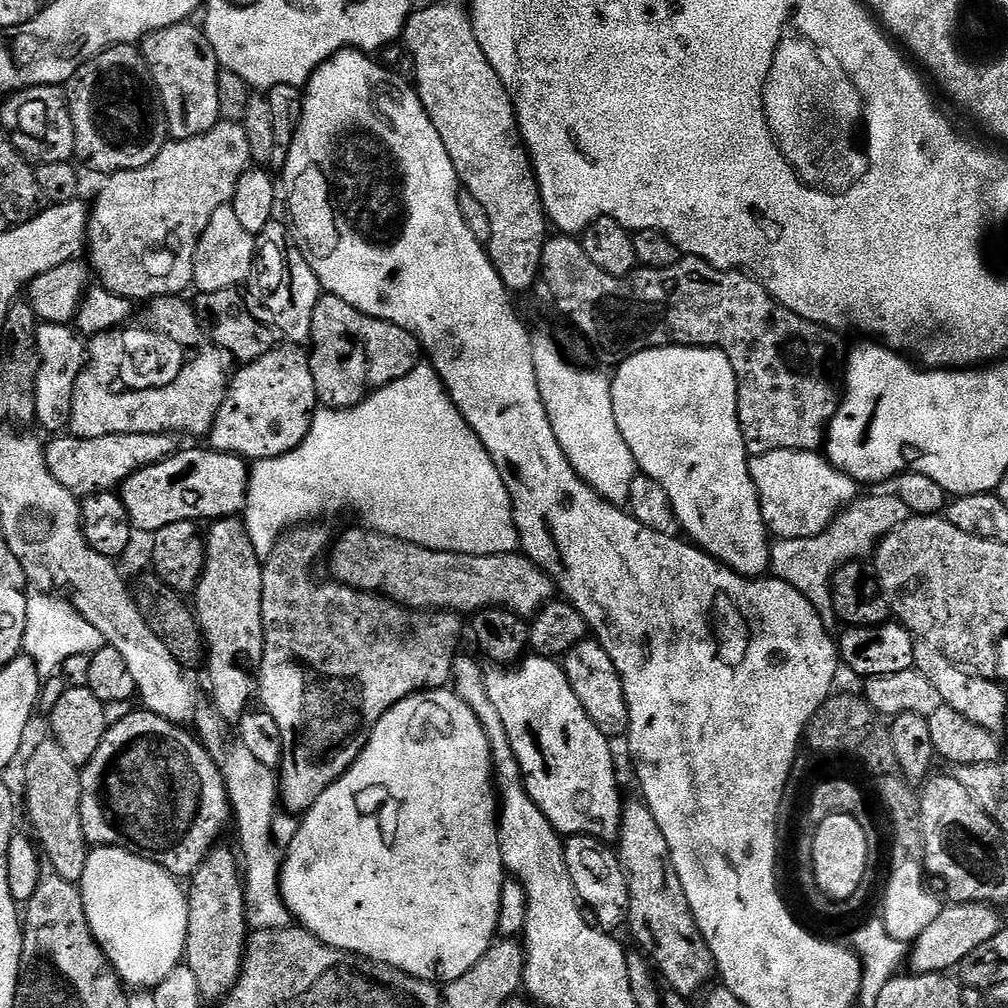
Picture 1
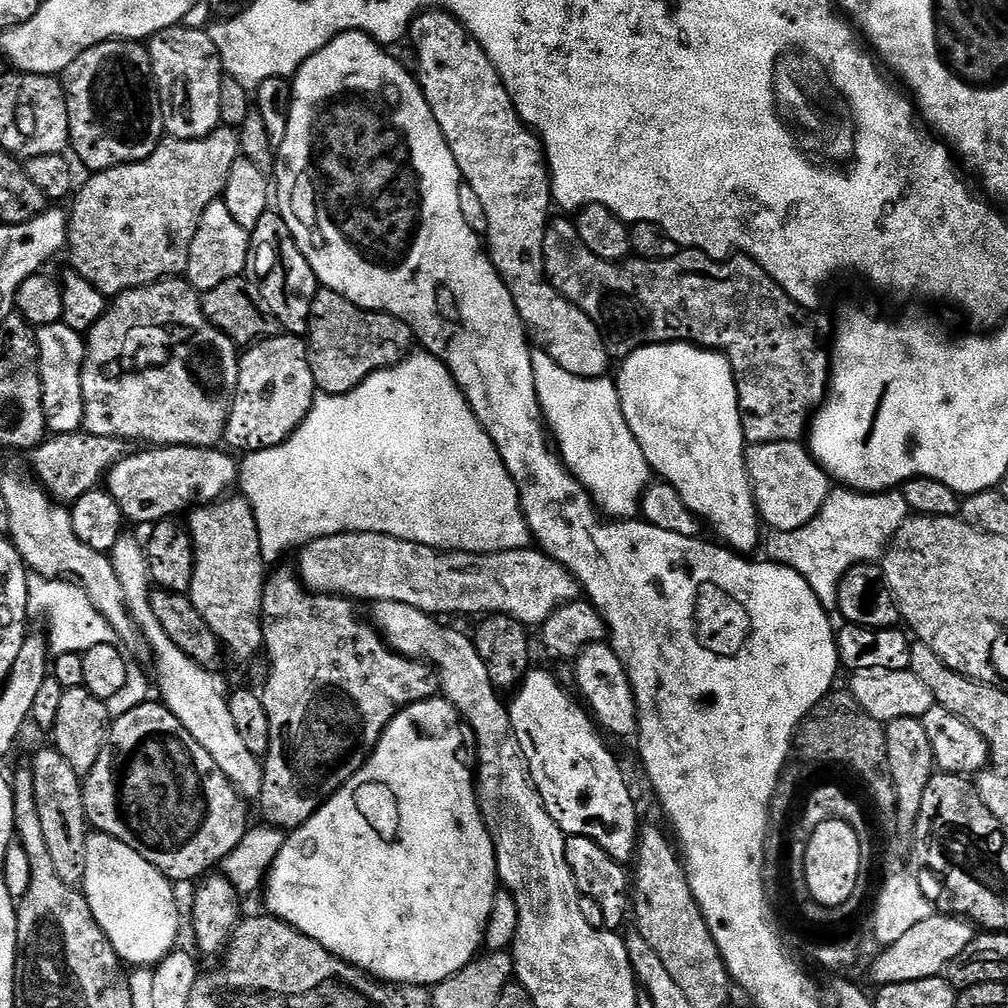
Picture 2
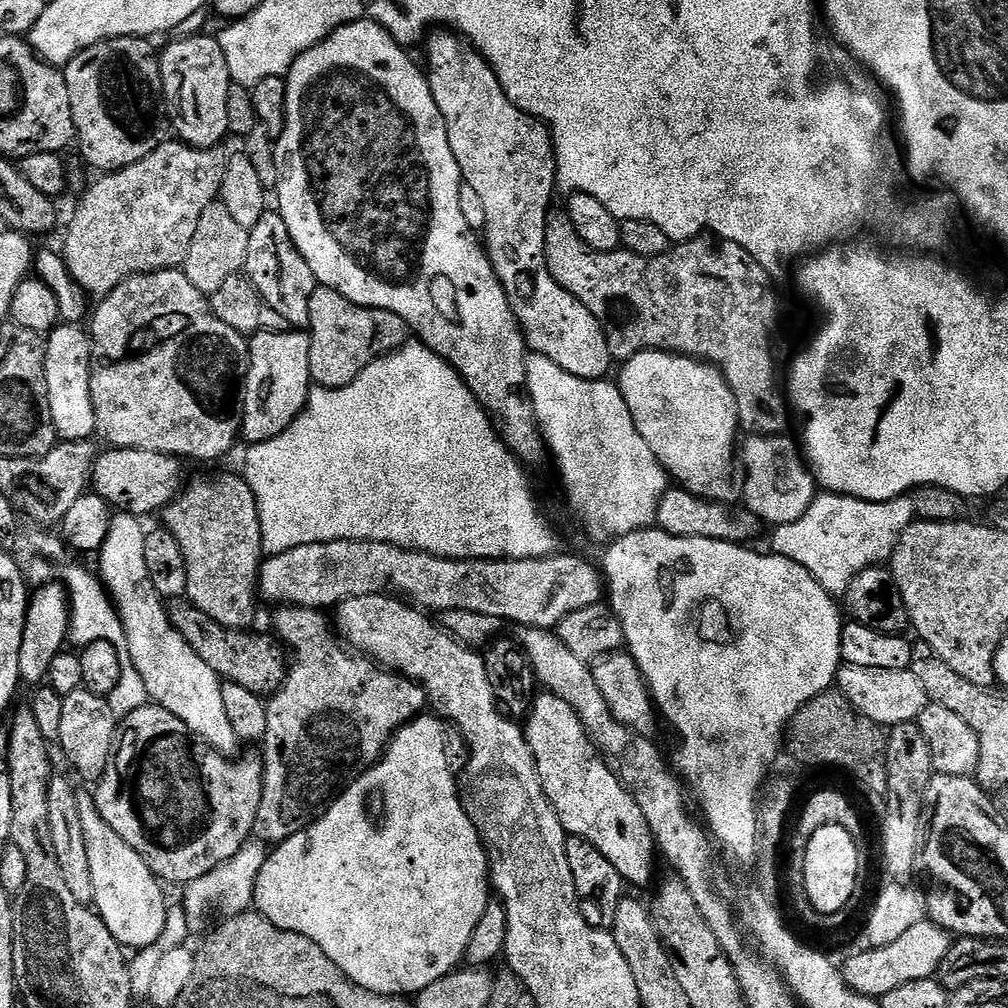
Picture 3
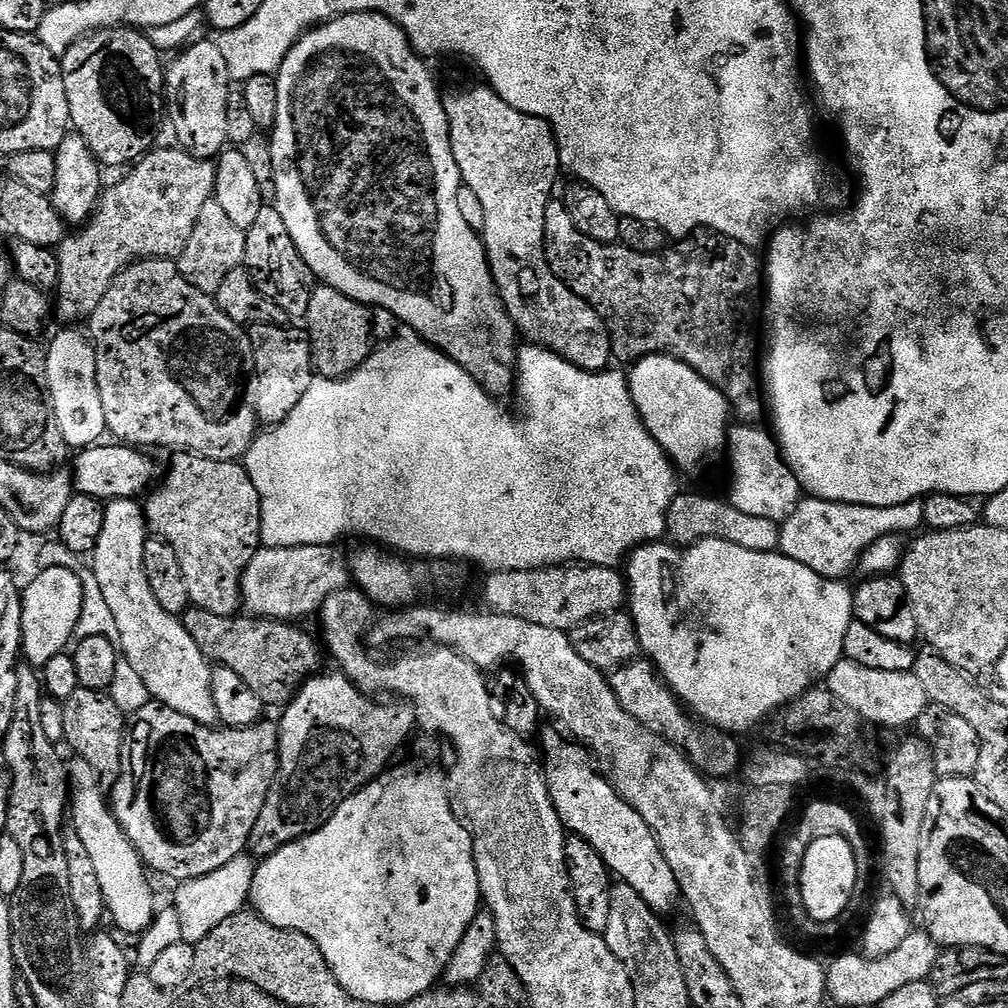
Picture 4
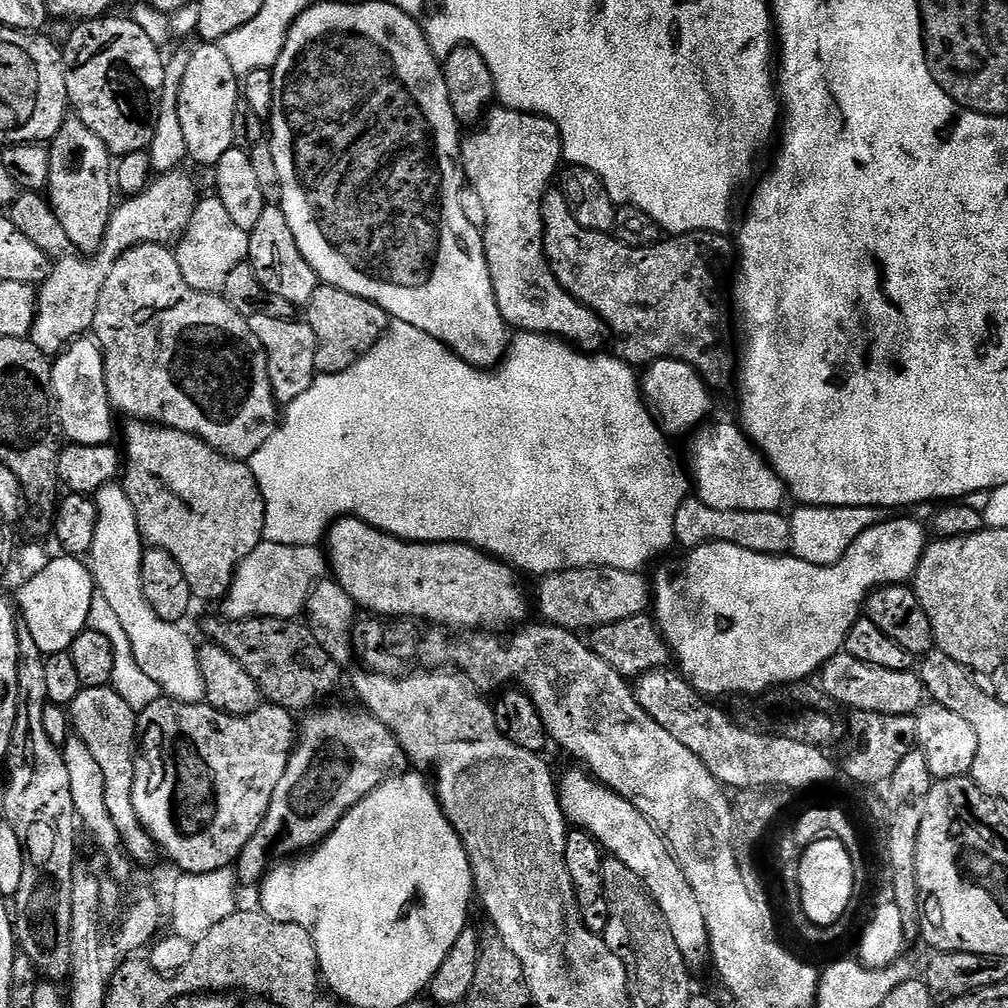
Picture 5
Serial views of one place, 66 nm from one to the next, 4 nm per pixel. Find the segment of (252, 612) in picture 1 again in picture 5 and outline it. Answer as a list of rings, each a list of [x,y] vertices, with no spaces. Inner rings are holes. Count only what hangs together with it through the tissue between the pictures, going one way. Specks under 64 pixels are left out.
[[[132,420],[124,428],[124,444],[122,443],[122,456],[126,463],[122,468],[122,487],[124,493],[130,498],[134,508],[134,514],[138,518],[140,536],[144,539],[145,545],[161,548],[172,559],[172,563],[182,570],[186,576],[186,582],[190,586],[193,597],[199,600],[223,601],[224,595],[228,593],[228,588],[232,584],[232,579],[236,573],[236,567],[252,553],[264,540],[264,499],[260,493],[260,488],[256,485],[256,479],[251,467],[245,461],[231,460],[229,456],[224,456],[220,452],[215,452],[204,440],[199,440],[196,436],[191,436],[188,432],[178,432],[173,428],[166,428],[159,424],[145,422],[142,420]]]

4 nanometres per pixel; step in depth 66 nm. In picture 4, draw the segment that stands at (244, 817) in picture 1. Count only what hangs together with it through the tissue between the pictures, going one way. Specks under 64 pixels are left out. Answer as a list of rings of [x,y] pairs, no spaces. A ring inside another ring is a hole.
[[[136,500],[107,501],[102,534],[98,537],[98,546],[90,554],[90,567],[98,578],[98,586],[102,586],[114,622],[118,622],[118,647],[123,659],[134,666],[138,678],[146,682],[148,695],[155,703],[178,710],[178,714],[186,714],[186,718],[194,718],[199,724],[215,725],[213,665],[205,659],[202,650],[198,650],[198,642],[190,638],[181,617],[162,610],[148,581],[144,562],[148,539],[148,521],[144,519],[143,507]]]

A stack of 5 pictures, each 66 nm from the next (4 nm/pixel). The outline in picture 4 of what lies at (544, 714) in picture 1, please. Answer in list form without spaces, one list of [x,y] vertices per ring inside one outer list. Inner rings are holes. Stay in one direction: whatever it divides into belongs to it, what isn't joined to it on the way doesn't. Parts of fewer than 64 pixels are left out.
[[[559,731],[546,732],[543,733],[544,752],[542,748],[544,777],[548,780],[548,793],[561,824],[569,833],[590,842],[590,846],[602,854],[613,877],[634,886],[656,913],[674,911],[676,903],[679,905],[682,900],[680,887],[642,814],[628,805],[601,773],[601,777],[596,773],[597,765],[587,748],[571,739],[563,740]]]

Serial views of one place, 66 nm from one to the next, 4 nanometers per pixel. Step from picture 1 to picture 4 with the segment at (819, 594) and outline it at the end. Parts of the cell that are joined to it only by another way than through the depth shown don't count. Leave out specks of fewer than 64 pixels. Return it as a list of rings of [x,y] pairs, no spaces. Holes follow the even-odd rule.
[[[816,497],[801,499],[794,514],[783,521],[779,551],[828,579],[843,579],[858,563],[861,554],[884,536],[915,533],[924,522],[921,499],[898,506],[870,507],[850,503],[832,503]]]

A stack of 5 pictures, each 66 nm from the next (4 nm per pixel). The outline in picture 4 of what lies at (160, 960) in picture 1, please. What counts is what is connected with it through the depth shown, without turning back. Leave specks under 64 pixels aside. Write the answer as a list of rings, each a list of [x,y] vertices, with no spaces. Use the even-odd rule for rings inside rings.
[[[76,758],[73,761],[70,764],[71,829],[76,831],[78,838],[82,838],[94,862],[94,871],[98,873],[98,882],[102,885],[102,898],[110,920],[124,932],[142,934],[151,926],[152,917],[158,911],[158,903],[152,897],[152,884],[148,881],[146,865],[117,822],[113,805],[108,805],[104,788],[100,785],[100,773],[84,760]]]

